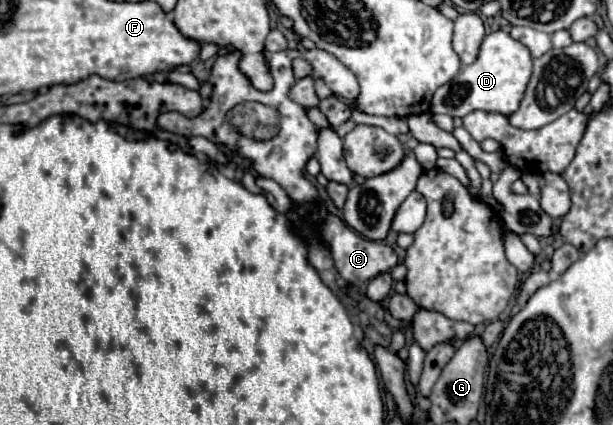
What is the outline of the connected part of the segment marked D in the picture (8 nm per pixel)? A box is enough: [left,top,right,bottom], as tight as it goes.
[430,31,532,117]

